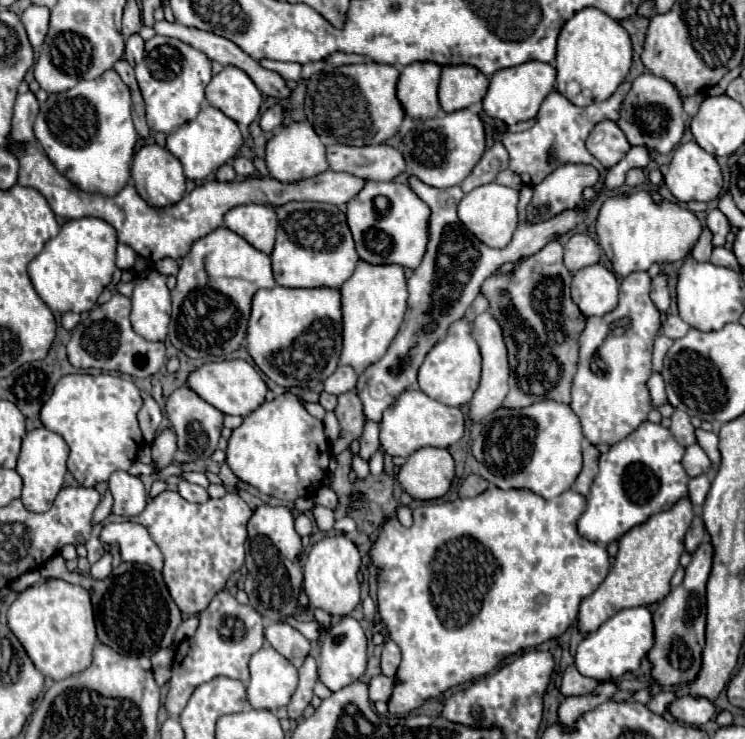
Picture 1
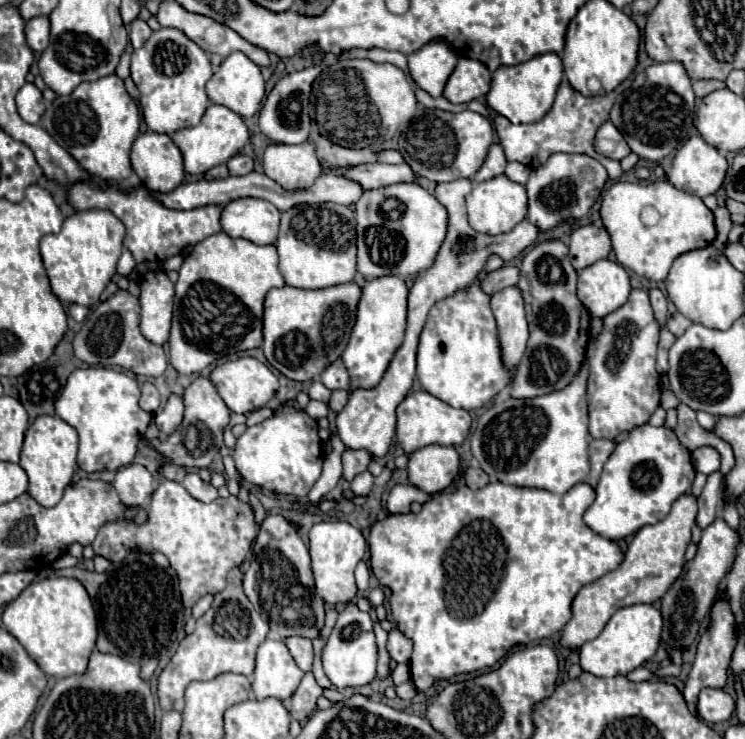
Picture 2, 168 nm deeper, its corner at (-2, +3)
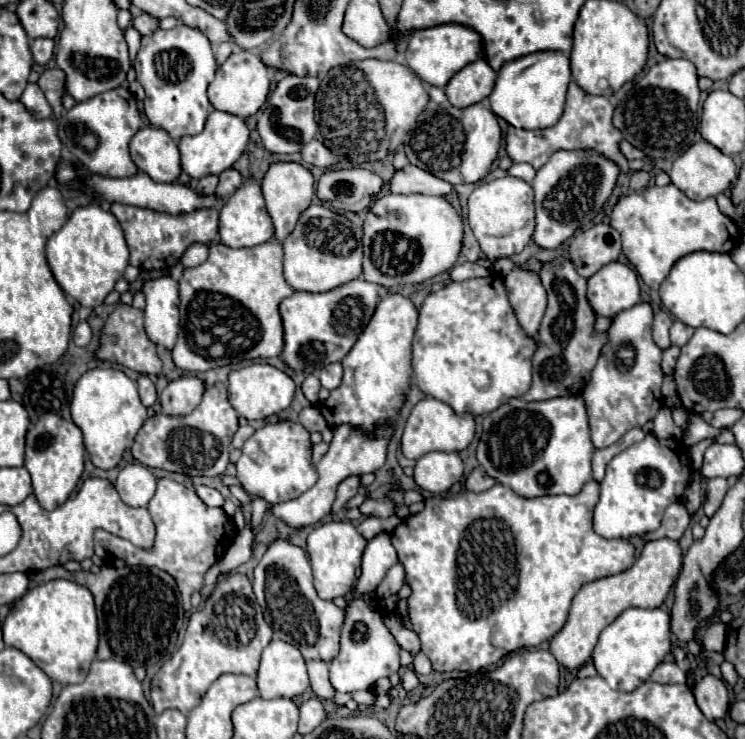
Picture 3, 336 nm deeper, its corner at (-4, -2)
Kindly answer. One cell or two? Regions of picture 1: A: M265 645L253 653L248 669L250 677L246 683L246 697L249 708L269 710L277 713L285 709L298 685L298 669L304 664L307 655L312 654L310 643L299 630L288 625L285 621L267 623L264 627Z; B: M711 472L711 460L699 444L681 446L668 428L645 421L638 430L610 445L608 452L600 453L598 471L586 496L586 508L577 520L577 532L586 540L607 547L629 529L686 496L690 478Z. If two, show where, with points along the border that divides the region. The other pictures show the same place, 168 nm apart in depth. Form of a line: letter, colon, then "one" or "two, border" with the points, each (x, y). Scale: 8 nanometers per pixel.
A: two, border (265, 644), (267, 643), (274, 647), (297, 669)
B: two, border (685, 447), (681, 464), (684, 471), (690, 477)

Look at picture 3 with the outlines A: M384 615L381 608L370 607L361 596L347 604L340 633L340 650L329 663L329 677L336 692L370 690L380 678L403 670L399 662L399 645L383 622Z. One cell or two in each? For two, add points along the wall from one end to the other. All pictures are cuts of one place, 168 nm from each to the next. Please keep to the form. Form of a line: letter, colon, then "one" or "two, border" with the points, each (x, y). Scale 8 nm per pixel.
A: one

